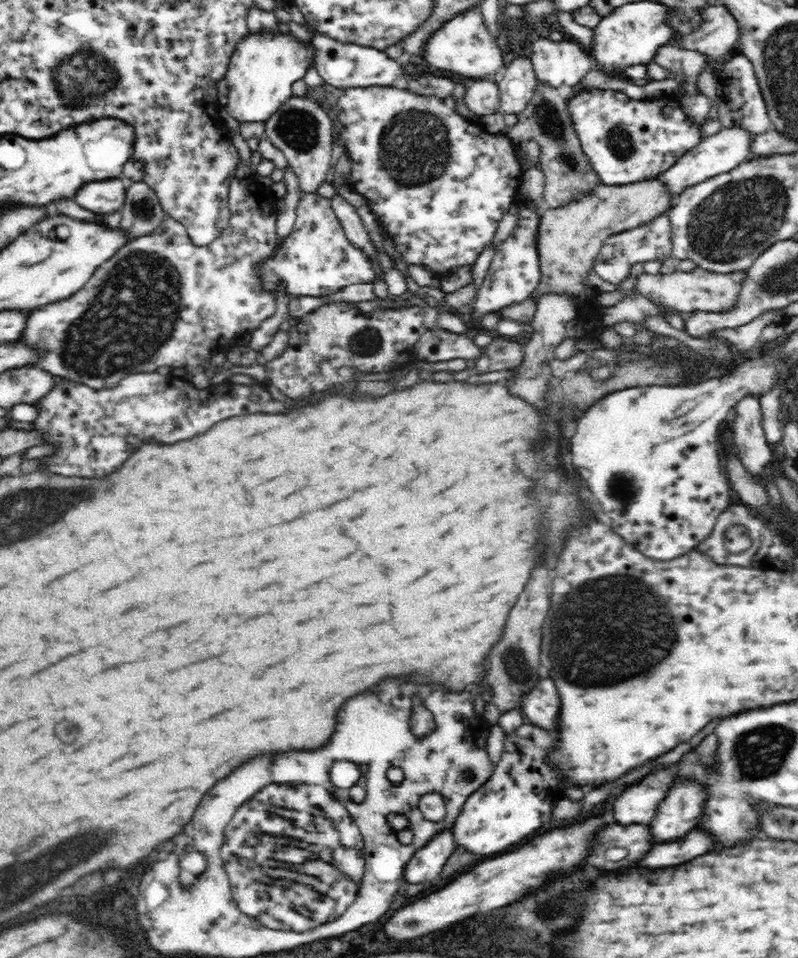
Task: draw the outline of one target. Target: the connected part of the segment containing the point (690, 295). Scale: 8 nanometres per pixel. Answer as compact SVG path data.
M697 267L692 272L674 272L670 275L652 276L643 273L636 280L636 288L643 293L644 297L650 298L652 302L662 301L662 303L674 306L684 314L696 309L716 313L732 312L743 296L744 284L748 278L749 272L747 270L720 274Z

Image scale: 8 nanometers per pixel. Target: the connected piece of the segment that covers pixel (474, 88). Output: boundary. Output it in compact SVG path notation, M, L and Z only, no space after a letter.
M466 80L463 85L464 106L479 117L494 114L499 108L497 83L490 80Z

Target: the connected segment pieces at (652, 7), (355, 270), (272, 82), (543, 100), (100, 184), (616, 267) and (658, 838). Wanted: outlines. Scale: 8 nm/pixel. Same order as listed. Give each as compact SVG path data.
M651 2L628 3L615 8L608 16L600 17L591 29L587 58L594 68L598 68L608 78L622 76L630 66L651 64L655 48L668 41L671 33L666 25L663 6Z
M300 190L298 204L295 208L296 218L292 228L276 240L274 248L269 255L254 261L251 270L254 277L259 280L259 287L270 295L287 296L290 300L298 296L322 296L334 294L349 284L374 280L368 259L357 248L352 246L341 222L334 212L331 198L320 196L318 191Z
M291 34L278 36L246 37L235 48L225 72L226 104L224 112L239 124L246 122L266 122L293 94L292 84L302 78L312 62L314 49L300 44Z
M538 83L531 101L519 112L518 117L518 122L512 128L507 128L505 133L515 145L529 140L534 140L538 144L539 169L544 175L546 206L556 208L586 198L603 183L588 153L582 149L578 131L568 112L563 90Z
M123 178L88 183L82 186L74 200L84 210L97 215L110 215L124 206L124 186Z
M664 213L645 223L609 234L598 258L594 260L593 271L607 283L619 285L630 276L632 266L644 265L646 262L663 263L666 258L672 256L673 242L671 241L670 221Z
M676 782L658 803L655 816L646 825L651 842L674 842L694 829L702 808L702 784Z

